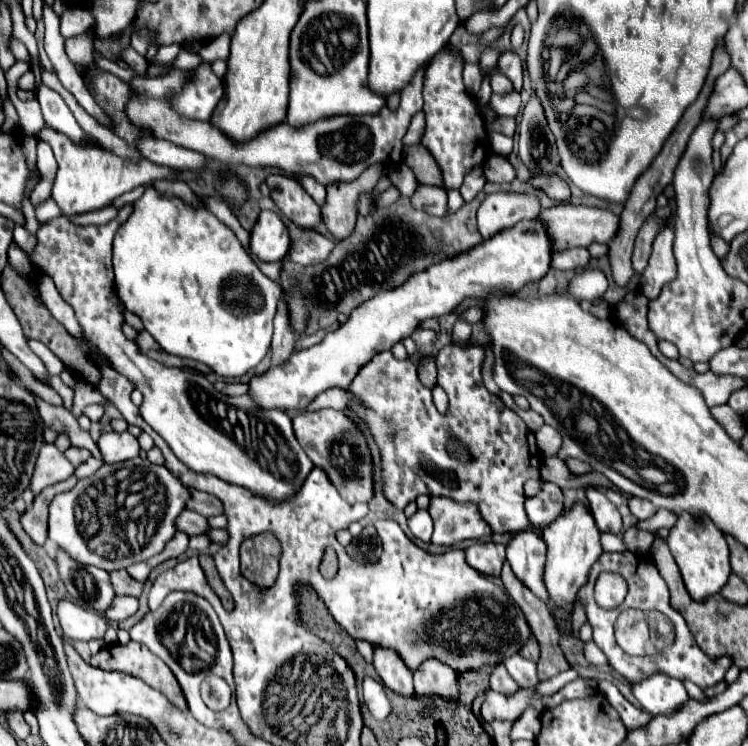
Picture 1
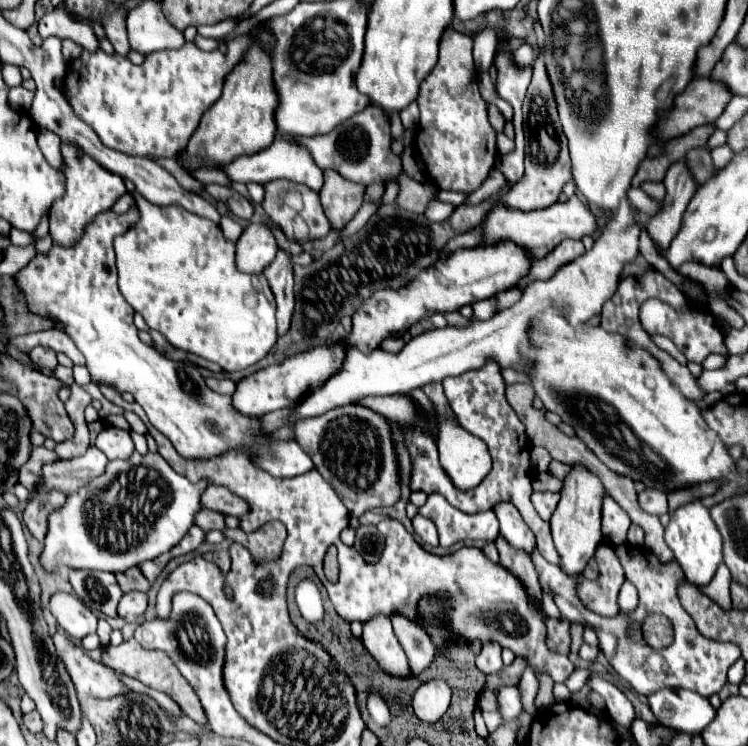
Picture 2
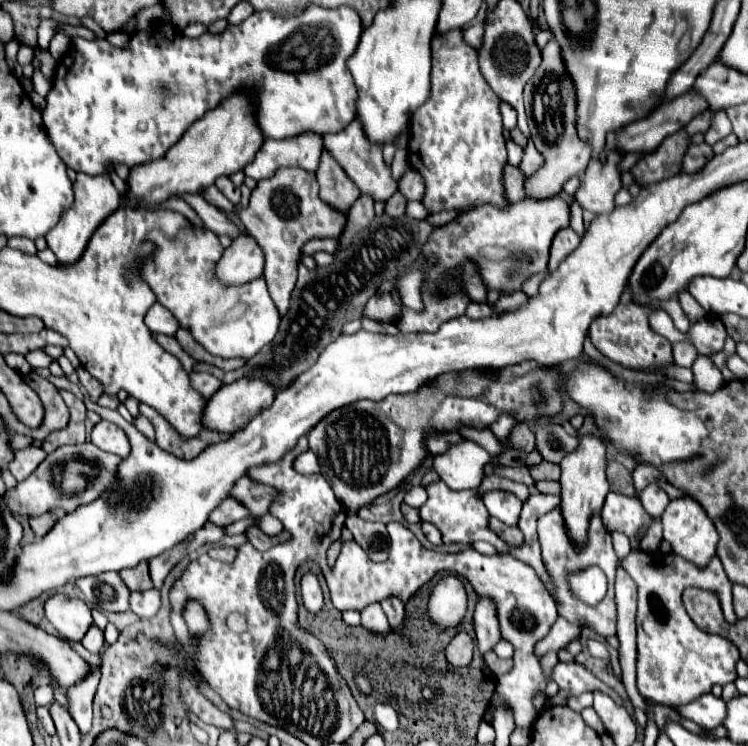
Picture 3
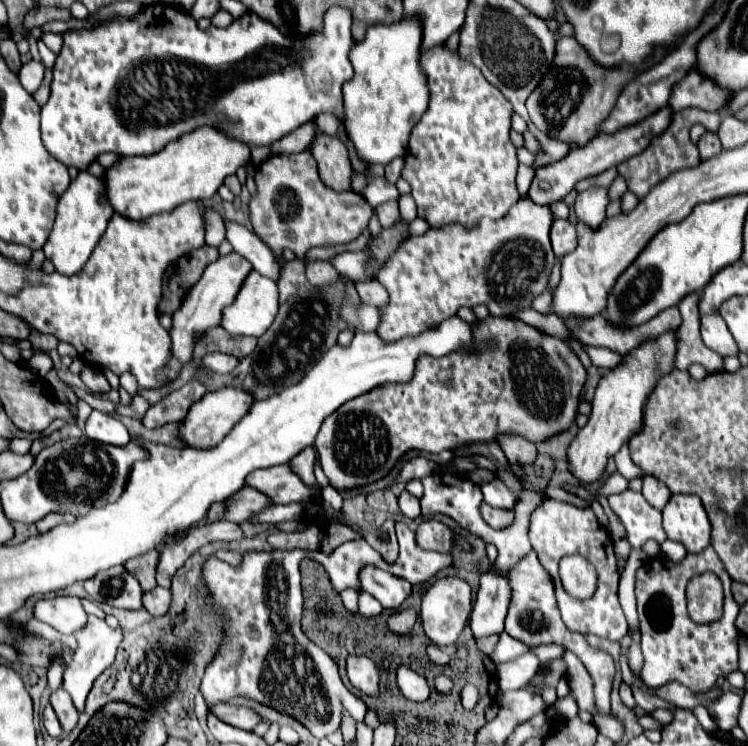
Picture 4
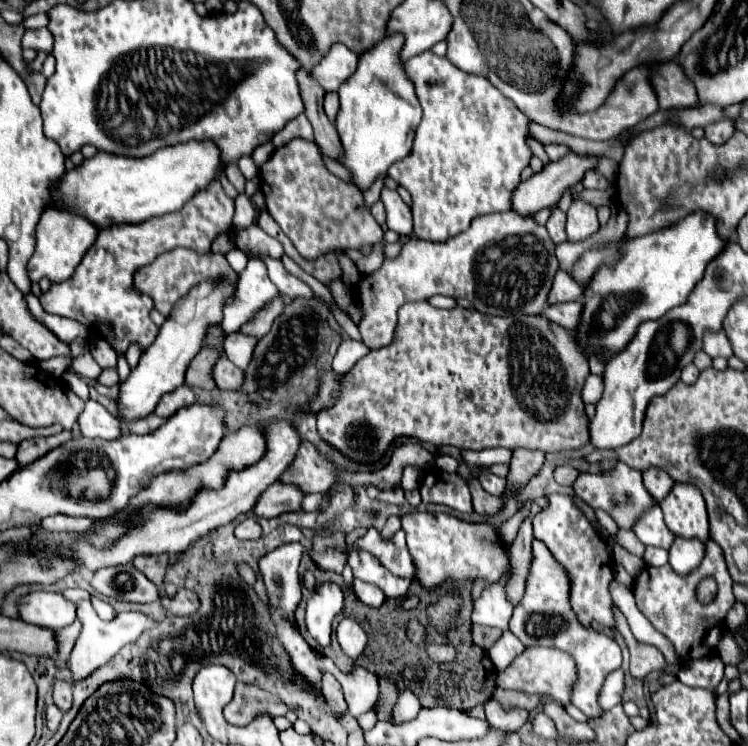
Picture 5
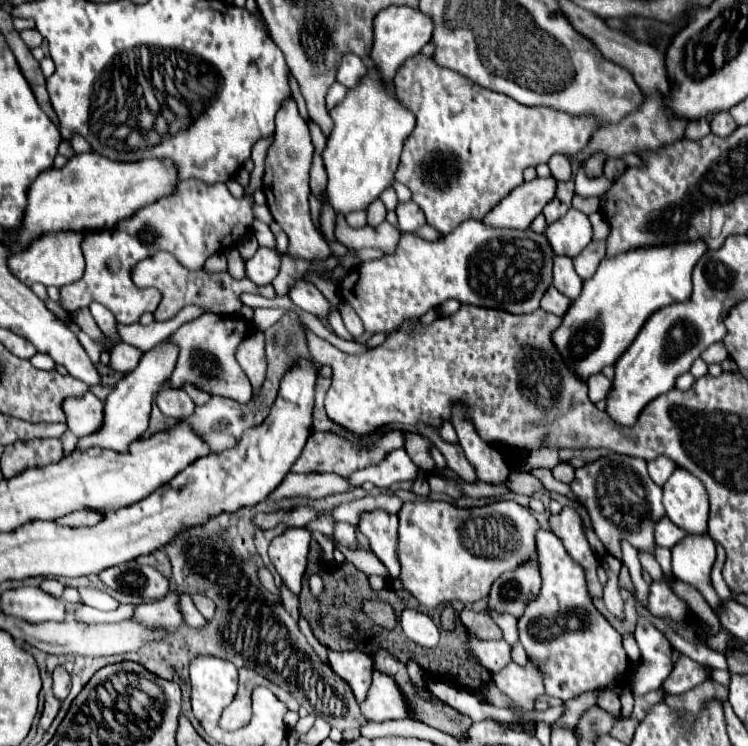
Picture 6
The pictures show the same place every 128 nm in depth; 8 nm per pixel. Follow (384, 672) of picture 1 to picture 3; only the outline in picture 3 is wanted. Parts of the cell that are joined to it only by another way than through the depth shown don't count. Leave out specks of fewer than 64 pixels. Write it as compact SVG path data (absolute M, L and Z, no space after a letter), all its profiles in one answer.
M378 602L374 604L368 604L364 610L362 610L362 626L372 630L372 632L380 632L380 634L386 634L390 632L390 624L380 608Z

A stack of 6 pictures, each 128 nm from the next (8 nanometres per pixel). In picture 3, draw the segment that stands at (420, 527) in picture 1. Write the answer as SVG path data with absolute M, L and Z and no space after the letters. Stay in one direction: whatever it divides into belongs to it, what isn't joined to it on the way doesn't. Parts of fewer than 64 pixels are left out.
M422 522L422 532L424 532L424 536L428 538L428 542L432 542L434 546L442 546L442 544L444 544L444 542L442 542L442 534L440 534L440 530L438 530L434 524Z

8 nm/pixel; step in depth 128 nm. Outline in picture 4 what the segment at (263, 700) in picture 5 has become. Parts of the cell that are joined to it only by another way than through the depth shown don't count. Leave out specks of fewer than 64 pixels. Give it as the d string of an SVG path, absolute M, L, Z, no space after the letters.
M216 704L216 706L212 706L212 712L214 712L220 720L224 720L224 722L228 722L228 724L232 724L232 726L238 726L238 728L246 728L246 730L252 730L256 724L260 724L260 722L264 720L258 712L254 712L254 710L248 708L248 706Z

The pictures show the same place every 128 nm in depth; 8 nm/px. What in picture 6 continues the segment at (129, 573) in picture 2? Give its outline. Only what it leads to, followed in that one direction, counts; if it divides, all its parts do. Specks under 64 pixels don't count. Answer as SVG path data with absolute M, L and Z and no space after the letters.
M162 548L156 550L156 552L152 552L152 554L140 556L138 560L140 560L140 564L152 564L160 572L164 572L164 576L168 576L168 578L172 576L172 564L170 564L170 560L168 560L168 556L166 556L166 552Z

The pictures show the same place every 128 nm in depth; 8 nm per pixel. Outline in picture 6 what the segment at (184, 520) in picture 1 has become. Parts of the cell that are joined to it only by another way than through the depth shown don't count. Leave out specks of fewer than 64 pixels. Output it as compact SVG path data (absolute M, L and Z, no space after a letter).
M286 474L282 484L270 494L272 500L280 500L286 496L310 496L310 498L322 498L334 492L348 492L352 490L352 484L348 478L338 474Z

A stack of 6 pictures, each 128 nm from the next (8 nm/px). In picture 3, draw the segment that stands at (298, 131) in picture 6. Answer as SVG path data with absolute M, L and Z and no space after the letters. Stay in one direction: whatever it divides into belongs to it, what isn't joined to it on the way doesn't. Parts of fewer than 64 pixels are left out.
M278 168L272 178L260 180L252 190L250 204L240 212L239 219L246 226L248 236L252 236L264 252L264 278L282 316L288 310L290 292L296 284L296 260L300 248L312 238L338 238L346 226L346 218L346 212L320 200L316 176L302 168Z

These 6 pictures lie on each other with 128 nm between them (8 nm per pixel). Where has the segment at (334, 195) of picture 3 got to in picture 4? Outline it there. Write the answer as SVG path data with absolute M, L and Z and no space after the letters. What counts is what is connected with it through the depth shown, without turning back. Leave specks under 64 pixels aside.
M320 132L312 144L312 154L318 162L318 172L324 178L326 186L334 190L350 190L352 162L348 148L340 142L338 136L328 136Z

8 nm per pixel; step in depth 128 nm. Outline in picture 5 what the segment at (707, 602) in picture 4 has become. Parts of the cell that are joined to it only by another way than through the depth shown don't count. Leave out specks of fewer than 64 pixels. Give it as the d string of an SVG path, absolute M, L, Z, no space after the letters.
M713 578L702 580L702 584L698 586L698 600L700 602L711 602L717 592L717 584Z

